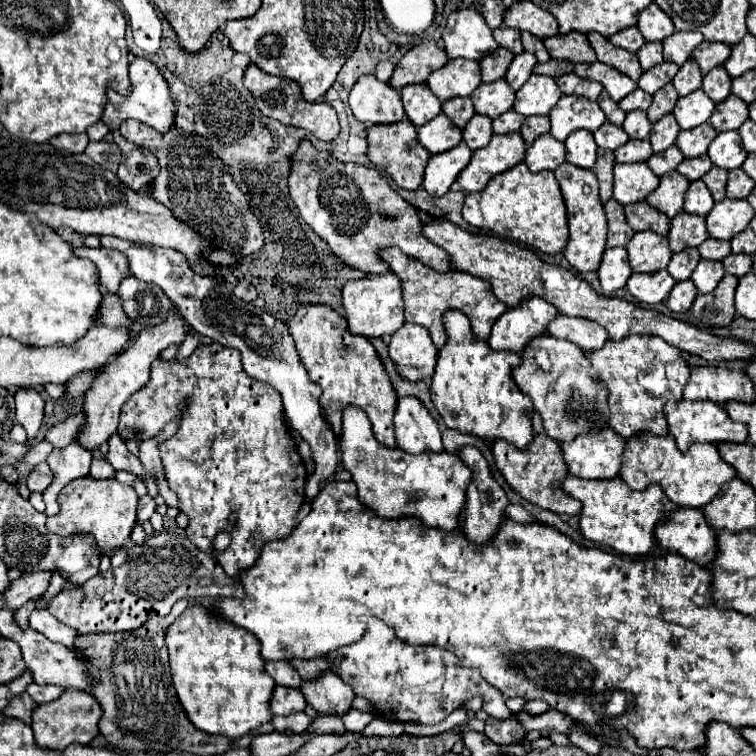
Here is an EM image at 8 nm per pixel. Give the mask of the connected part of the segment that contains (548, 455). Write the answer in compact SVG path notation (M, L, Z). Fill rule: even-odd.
M534 413L532 425L534 425L534 441L530 445L526 445L524 449L508 445L506 441L494 441L492 443L492 453L496 457L496 467L500 469L500 473L508 481L508 485L518 495L528 499L530 503L534 503L542 509L550 509L558 515L578 515L580 509L582 509L582 503L576 501L574 497L566 495L558 485L568 475L568 469L566 469L566 465L562 461L562 455L560 455L560 445L556 445L556 441L552 441L544 433L542 419L540 419L538 413ZM554 483L556 483L556 487L554 487Z

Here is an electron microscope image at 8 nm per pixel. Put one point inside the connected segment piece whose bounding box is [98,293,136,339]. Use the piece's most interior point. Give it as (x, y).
(111, 314)

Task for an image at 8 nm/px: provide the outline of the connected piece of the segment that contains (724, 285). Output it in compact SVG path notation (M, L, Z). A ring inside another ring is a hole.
M724 275L710 295L698 295L692 305L692 315L708 327L728 327L736 315L734 291L738 277Z

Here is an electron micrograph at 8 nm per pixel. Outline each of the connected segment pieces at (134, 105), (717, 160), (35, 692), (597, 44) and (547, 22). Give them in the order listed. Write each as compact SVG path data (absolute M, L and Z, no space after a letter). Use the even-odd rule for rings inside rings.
M136 57L130 63L130 81L132 81L132 95L130 97L120 97L118 93L108 93L108 105L104 109L102 121L108 125L108 129L116 131L122 121L126 119L136 119L140 123L146 123L154 127L158 133L168 133L174 127L174 117L176 117L176 99L170 93L170 87L158 67L142 57Z
M738 131L718 133L716 139L708 147L710 161L720 169L738 169L746 159L746 151L742 147Z
M32 683L32 685L28 687L28 695L30 695L38 705L56 701L62 693L64 693L64 687L60 687L60 685L38 685L38 683Z
M588 33L588 41L590 41L592 49L596 51L600 63L612 65L614 69L618 69L624 75L628 75L632 81L638 81L640 79L642 69L640 69L640 63L638 63L638 57L636 55L632 55L632 53L620 49L620 47L614 47L600 33Z
M530 1L512 3L512 7L504 13L504 25L518 31L528 31L540 39L558 35L556 19L550 13L544 13L540 7L532 5Z

